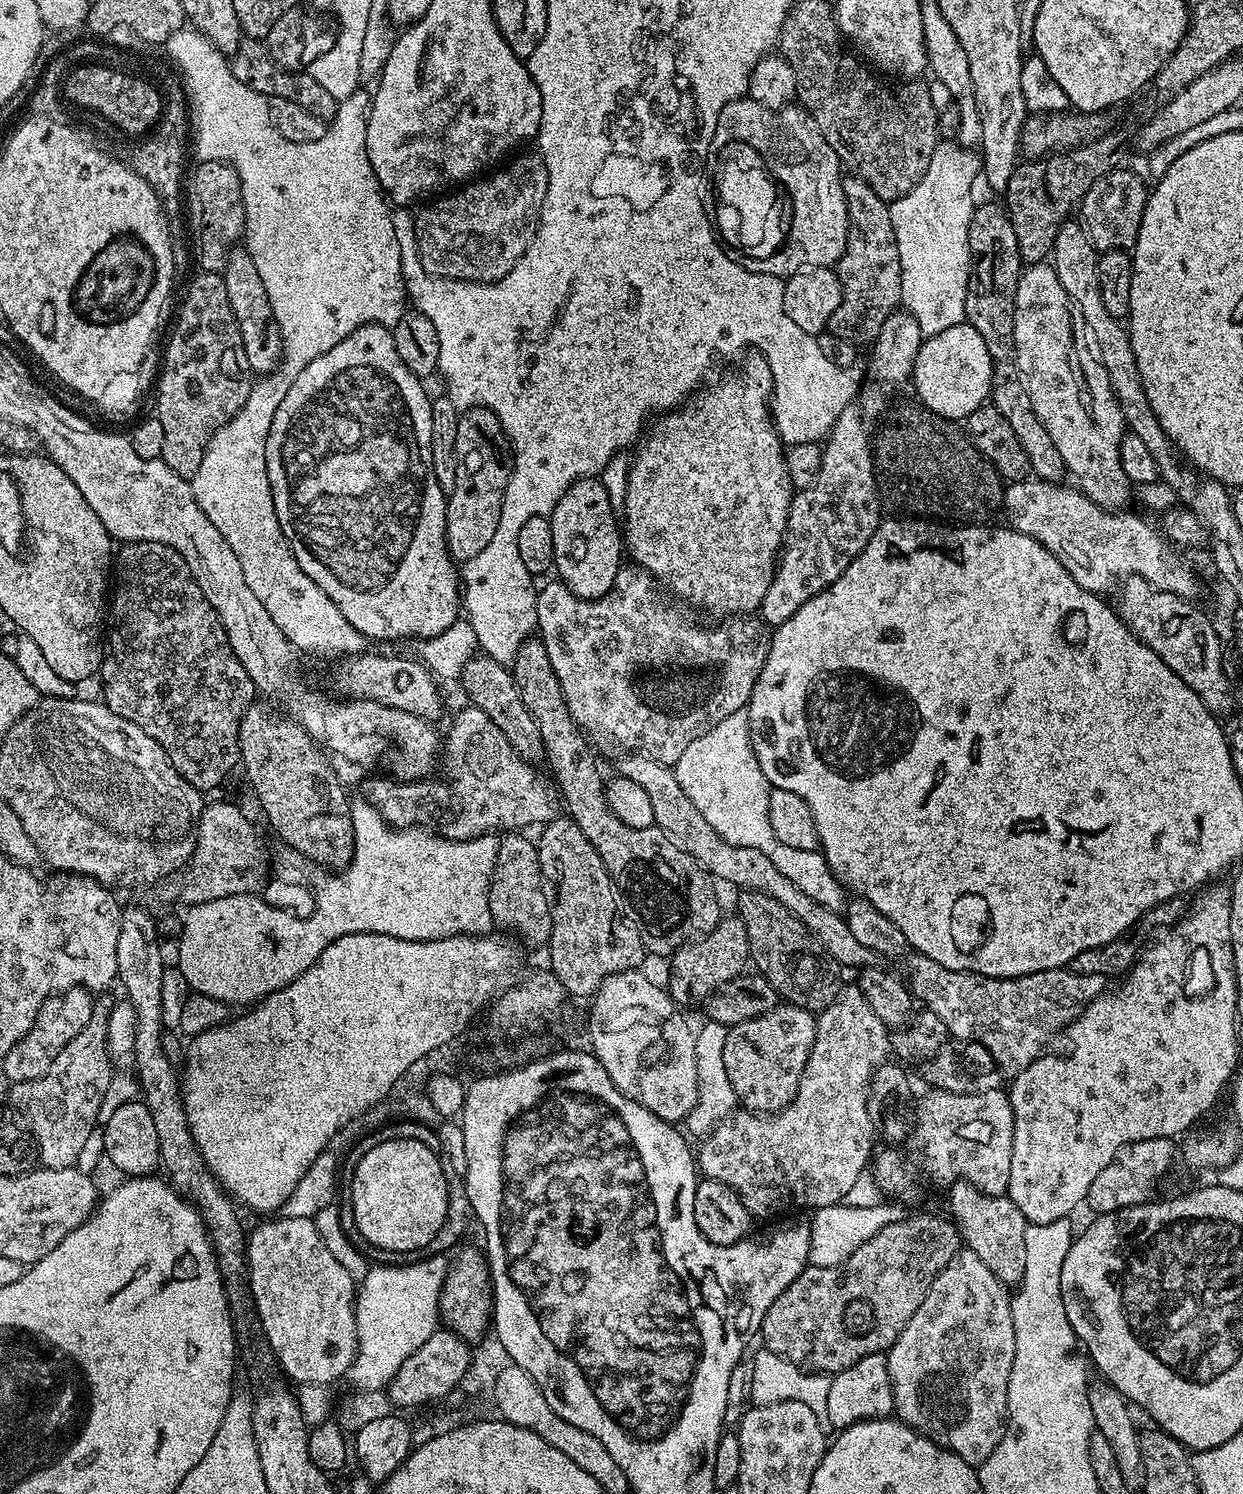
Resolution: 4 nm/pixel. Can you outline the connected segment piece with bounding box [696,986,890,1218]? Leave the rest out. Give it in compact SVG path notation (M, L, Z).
M845 987L836 1003L816 1016L814 1046L791 1104L775 1114L736 1110L725 1116L699 1143L696 1161L701 1175L735 1188L756 1218L788 1212L791 1208L815 1210L841 1203L846 1190L850 1190L867 1169L864 1167L872 1150L874 1128L874 1121L868 1113L868 1081L873 1071L885 1063L889 1052L889 1029L885 1028L874 1010L866 1006L859 988Z

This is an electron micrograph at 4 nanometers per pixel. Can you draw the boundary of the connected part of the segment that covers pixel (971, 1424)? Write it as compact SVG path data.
M967 1250L957 1252L956 1257L936 1275L926 1298L922 1298L922 1306L918 1306L918 1310L914 1310L910 1322L906 1322L902 1334L898 1334L898 1338L886 1353L892 1393L894 1394L895 1415L912 1427L915 1432L920 1432L929 1440L933 1440L935 1444L939 1444L941 1448L947 1448L949 1452L958 1454L967 1464L973 1466L986 1462L986 1458L990 1458L990 1454L994 1454L998 1442L1002 1442L1006 1427L1008 1383L1014 1362L1014 1318L1012 1317L1012 1301L1009 1293L1004 1292L1007 1292L1005 1285L1001 1284L998 1278L994 1278L994 1274L990 1274L990 1270L982 1263L982 1258L978 1258L978 1254Z

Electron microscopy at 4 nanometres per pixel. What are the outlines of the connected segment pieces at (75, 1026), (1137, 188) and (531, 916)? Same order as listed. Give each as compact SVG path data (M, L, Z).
M68 988L65 992L57 992L51 996L42 1006L42 1010L38 1010L34 1026L30 1026L28 1033L10 1049L10 1054L6 1054L6 1058L2 1061L4 1076L8 1082L17 1084L42 1078L42 1074L50 1070L54 1058L62 1054L66 1042L70 1042L70 1038L79 1034L86 1026L86 1022L90 1022L93 1007L93 993L86 988Z
M1124 166L1117 167L1097 178L1094 186L1090 186L1084 199L1080 201L1078 216L1080 212L1079 219L1084 225L1084 231L1088 233L1088 241L1095 246L1097 253L1119 248L1128 250L1135 244L1150 191L1149 185L1144 185L1145 177L1141 176L1127 172Z
M508 834L500 840L500 859L492 875L490 914L493 925L516 932L515 939L521 945L543 949L552 933L552 905L550 892L544 889L546 877L540 865L540 850L524 834Z

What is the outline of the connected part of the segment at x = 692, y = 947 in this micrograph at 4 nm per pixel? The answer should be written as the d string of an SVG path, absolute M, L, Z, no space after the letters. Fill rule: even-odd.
M736 914L725 915L718 922L718 926L710 930L710 934L692 940L673 952L670 963L672 965L668 968L666 991L672 997L672 1001L678 1006L703 1005L719 988L741 975L745 971L744 964L749 963L746 928L740 917Z

